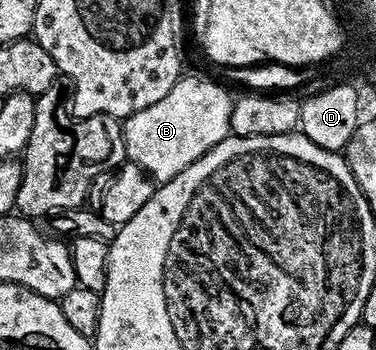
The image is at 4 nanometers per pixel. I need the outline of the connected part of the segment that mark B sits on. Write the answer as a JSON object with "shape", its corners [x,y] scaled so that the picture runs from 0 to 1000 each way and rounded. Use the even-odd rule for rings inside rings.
{"shape":[[[492,214],[441,280],[388,303],[327,346],[330,429],[348,466],[380,480],[407,517],[457,514],[548,429],[612,386],[620,266],[543,217]]]}

